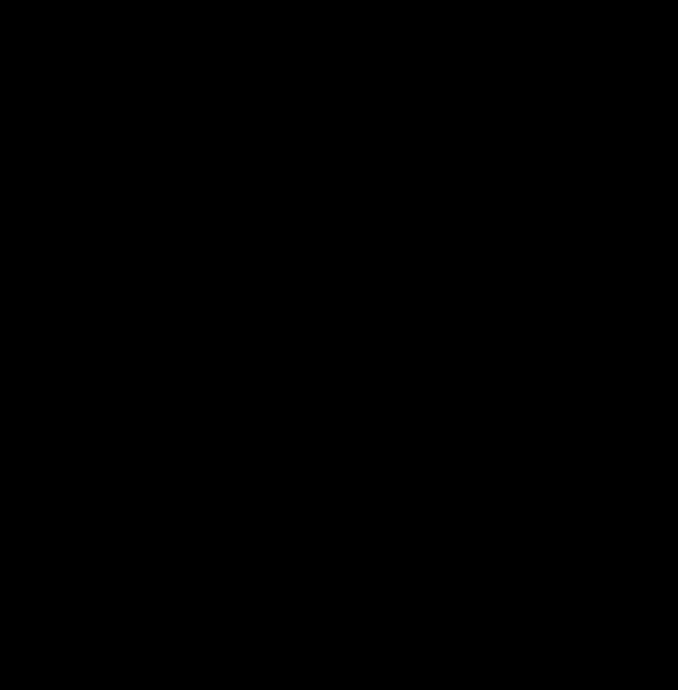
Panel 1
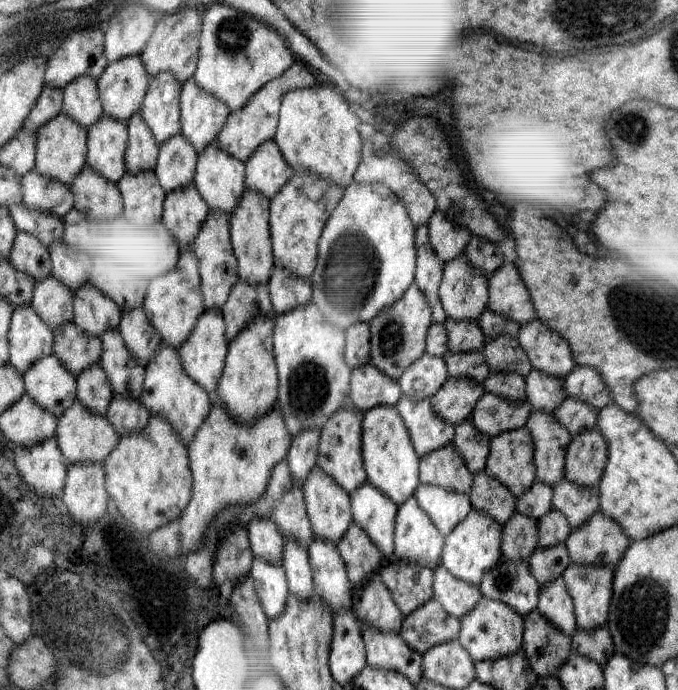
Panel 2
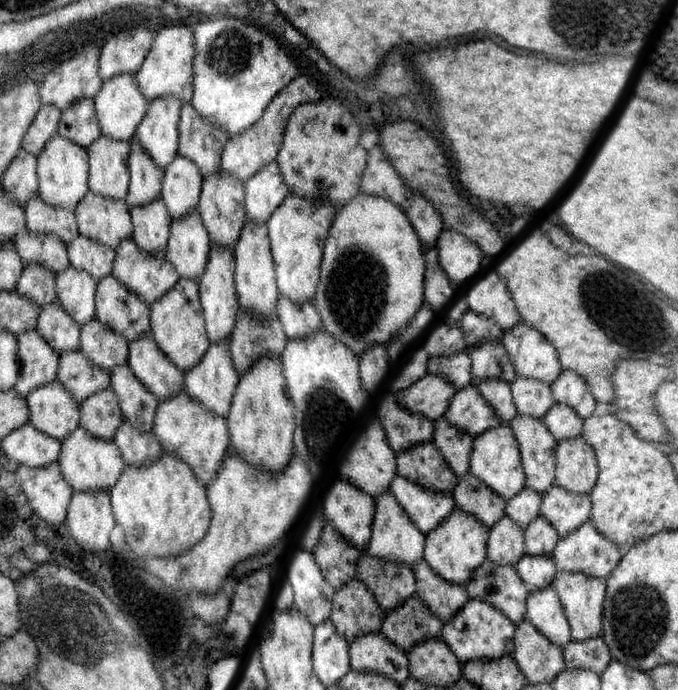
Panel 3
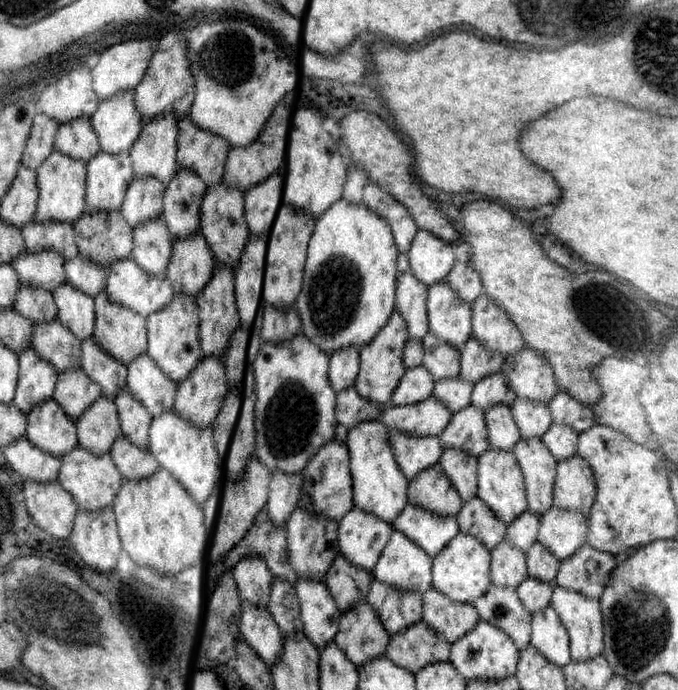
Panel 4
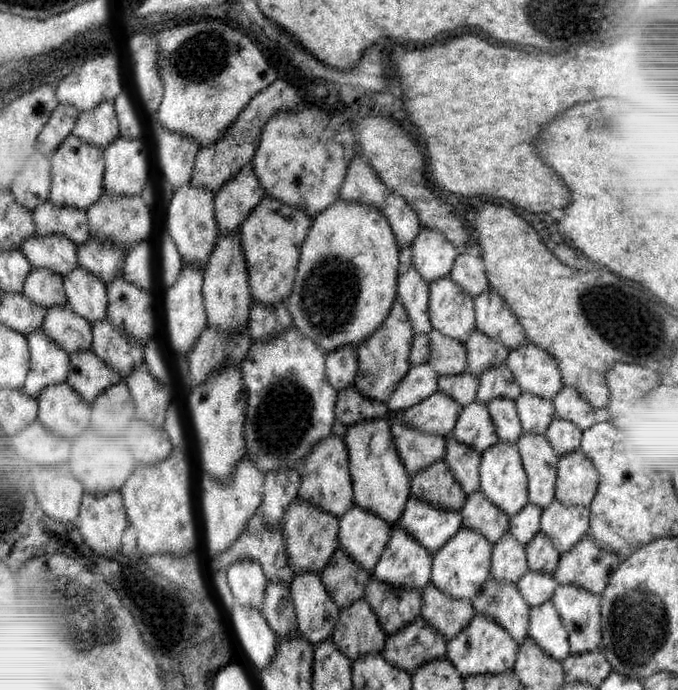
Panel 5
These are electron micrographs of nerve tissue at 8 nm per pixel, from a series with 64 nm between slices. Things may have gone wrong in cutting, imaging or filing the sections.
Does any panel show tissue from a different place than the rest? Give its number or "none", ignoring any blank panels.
none

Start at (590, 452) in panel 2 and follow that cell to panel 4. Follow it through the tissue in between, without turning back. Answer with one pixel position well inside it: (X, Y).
(575, 481)

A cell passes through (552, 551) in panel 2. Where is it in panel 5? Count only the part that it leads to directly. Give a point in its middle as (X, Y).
(537, 587)

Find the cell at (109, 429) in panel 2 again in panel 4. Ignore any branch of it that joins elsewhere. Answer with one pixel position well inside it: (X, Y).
(95, 479)

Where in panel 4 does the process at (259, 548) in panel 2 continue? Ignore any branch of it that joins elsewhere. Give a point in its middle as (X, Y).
(253, 577)

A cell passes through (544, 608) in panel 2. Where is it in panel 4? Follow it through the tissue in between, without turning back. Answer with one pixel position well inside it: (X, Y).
(549, 636)

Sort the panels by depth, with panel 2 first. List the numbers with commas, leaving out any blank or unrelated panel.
2, 3, 5, 4

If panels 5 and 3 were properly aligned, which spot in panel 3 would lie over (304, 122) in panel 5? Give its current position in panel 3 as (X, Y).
(323, 123)

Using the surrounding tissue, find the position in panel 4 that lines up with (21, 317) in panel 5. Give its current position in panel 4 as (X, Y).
(12, 321)

